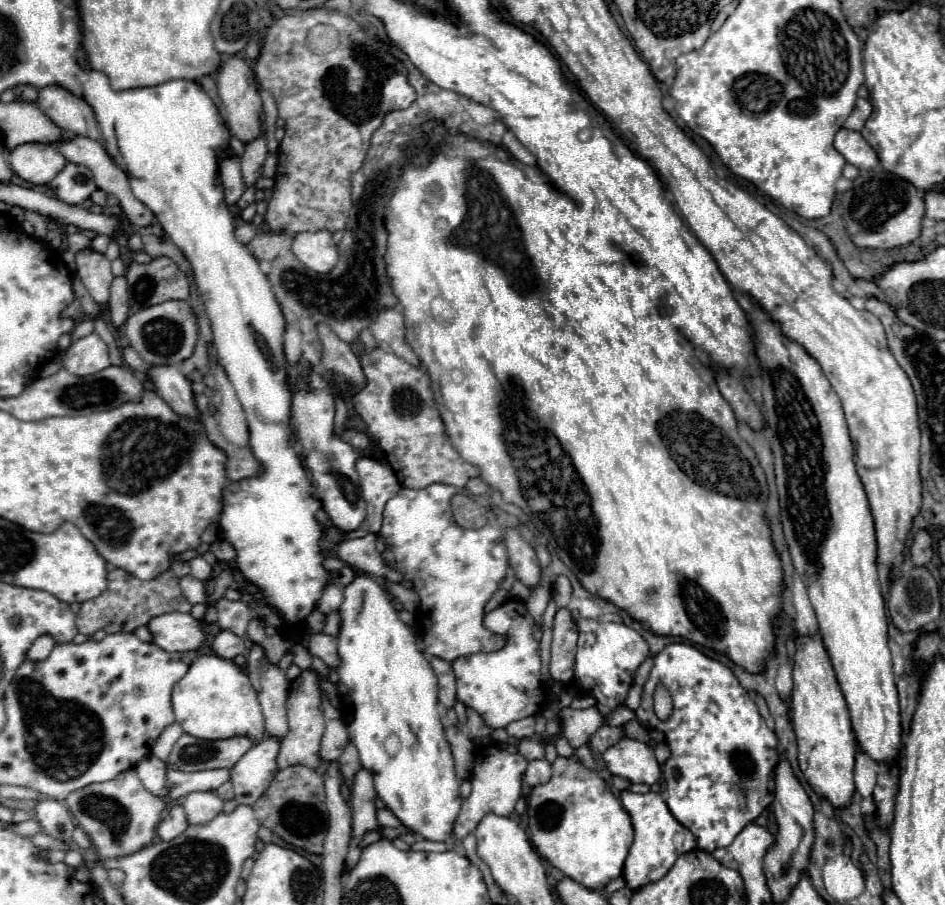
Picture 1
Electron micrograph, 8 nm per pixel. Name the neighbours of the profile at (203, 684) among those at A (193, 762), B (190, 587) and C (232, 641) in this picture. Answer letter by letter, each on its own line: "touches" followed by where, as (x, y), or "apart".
A: touches (219, 739)
B: apart
C: touches (222, 657)

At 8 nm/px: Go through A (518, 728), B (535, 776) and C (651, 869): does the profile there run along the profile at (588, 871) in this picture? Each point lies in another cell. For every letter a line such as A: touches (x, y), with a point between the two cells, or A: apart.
A: apart
B: touches (541, 784)
C: touches (632, 828)

